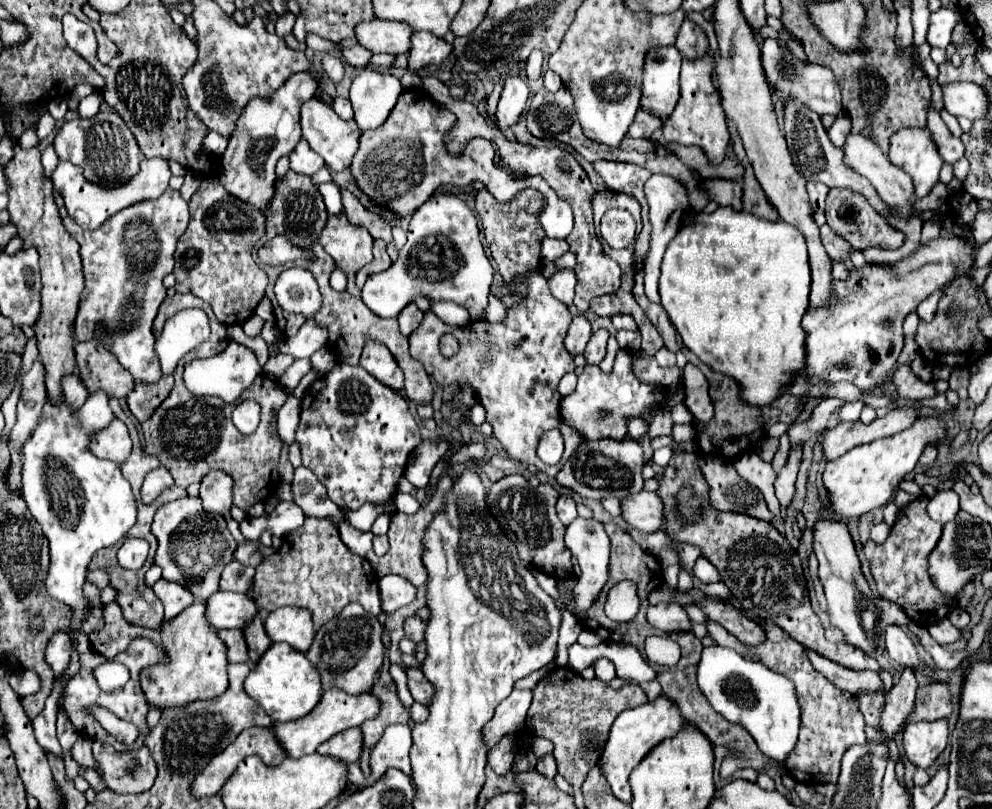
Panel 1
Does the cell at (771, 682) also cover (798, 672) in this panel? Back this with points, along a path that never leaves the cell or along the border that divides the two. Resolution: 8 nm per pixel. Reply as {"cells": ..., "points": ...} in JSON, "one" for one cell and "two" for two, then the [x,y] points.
{"cells":"two","points":[[755,659],[794,682],[801,708],[800,730]]}

